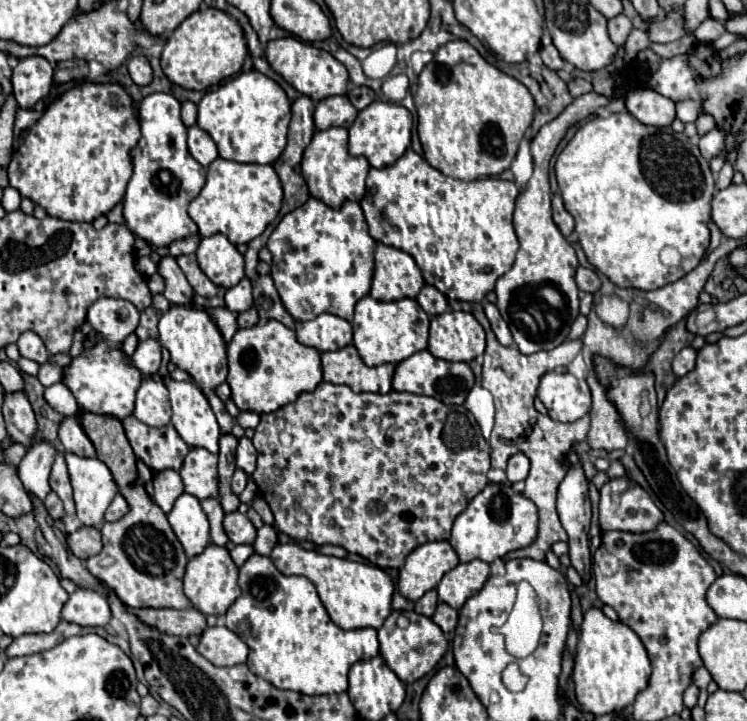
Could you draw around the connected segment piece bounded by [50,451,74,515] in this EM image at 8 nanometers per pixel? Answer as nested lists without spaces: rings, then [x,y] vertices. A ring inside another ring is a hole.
[[[64,451],[56,453],[56,459],[54,459],[54,465],[52,465],[52,473],[50,473],[50,487],[64,501],[66,513],[72,515],[74,513],[74,501],[72,501],[72,485],[70,485],[70,477],[68,477]]]

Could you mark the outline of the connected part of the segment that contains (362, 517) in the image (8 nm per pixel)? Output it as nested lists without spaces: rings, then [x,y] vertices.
[[[320,383],[316,391],[302,393],[294,403],[280,407],[278,411],[264,413],[260,419],[260,425],[254,429],[252,443],[258,451],[258,467],[252,475],[256,481],[260,495],[270,505],[274,513],[274,527],[292,539],[306,539],[314,541],[316,545],[340,545],[352,555],[360,555],[368,559],[372,565],[382,569],[402,569],[404,559],[420,545],[428,541],[446,541],[450,539],[450,529],[454,519],[466,509],[470,499],[480,493],[486,485],[486,473],[490,469],[490,453],[488,443],[484,441],[480,427],[476,425],[476,419],[472,413],[464,409],[464,405],[444,405],[436,401],[434,397],[426,395],[414,395],[414,393],[396,393],[390,391],[386,395],[380,393],[354,393],[346,385],[332,385],[332,383]]]

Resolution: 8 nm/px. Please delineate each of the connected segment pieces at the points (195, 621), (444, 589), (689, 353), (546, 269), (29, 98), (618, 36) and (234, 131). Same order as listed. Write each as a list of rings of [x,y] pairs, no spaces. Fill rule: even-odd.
[[[126,607],[128,613],[136,615],[144,625],[158,629],[166,635],[178,635],[178,637],[190,637],[190,635],[202,635],[206,629],[204,615],[190,607],[184,611],[178,609],[132,609]]]
[[[470,561],[470,563],[460,563],[456,569],[448,571],[440,585],[436,587],[438,599],[448,603],[454,609],[460,609],[466,599],[476,595],[486,579],[490,577],[490,565],[484,561]]]
[[[684,347],[672,361],[672,371],[676,375],[676,379],[688,375],[696,365],[696,349],[694,347]]]
[[[586,93],[582,97],[576,97],[560,117],[550,121],[540,129],[536,139],[530,143],[530,151],[534,157],[534,175],[530,177],[528,185],[524,191],[520,191],[518,201],[516,201],[516,211],[514,211],[514,229],[520,241],[520,249],[516,255],[516,261],[508,273],[498,277],[496,281],[496,307],[502,315],[502,319],[508,323],[510,333],[514,337],[514,343],[518,345],[518,351],[524,355],[536,353],[536,351],[550,351],[558,347],[560,343],[566,341],[570,333],[570,325],[574,319],[580,315],[578,305],[578,287],[574,281],[576,269],[578,269],[578,259],[570,243],[564,239],[560,229],[552,221],[552,211],[550,211],[550,185],[548,185],[548,163],[562,141],[564,133],[568,131],[570,125],[576,121],[596,113],[600,107],[606,107],[610,103],[608,97],[598,95],[598,93]],[[522,311],[526,311],[536,323],[538,323],[538,333],[530,335],[528,327],[522,321]]]
[[[44,57],[20,59],[12,69],[14,97],[20,107],[34,107],[36,101],[50,93],[54,83],[54,67]]]
[[[620,15],[620,17],[614,17],[614,19],[608,21],[608,33],[612,37],[612,43],[618,45],[618,47],[626,45],[630,31],[632,31],[632,23],[626,15]]]
[[[256,69],[222,83],[198,103],[198,127],[214,139],[220,157],[228,161],[260,165],[274,163],[286,147],[288,123],[290,101],[286,93],[278,83]]]

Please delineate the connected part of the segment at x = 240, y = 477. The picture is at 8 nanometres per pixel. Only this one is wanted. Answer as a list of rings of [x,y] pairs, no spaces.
[[[236,469],[234,477],[232,477],[232,493],[240,495],[244,491],[244,487],[246,487],[246,481],[248,481],[248,475],[242,469]]]

